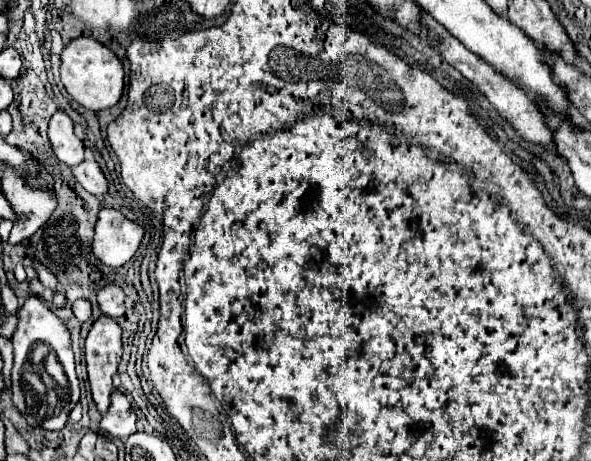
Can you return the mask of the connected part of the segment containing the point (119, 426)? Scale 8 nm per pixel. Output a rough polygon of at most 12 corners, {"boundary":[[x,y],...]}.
{"boundary":[[120,390],[100,428],[120,440],[136,432],[136,412]]}

